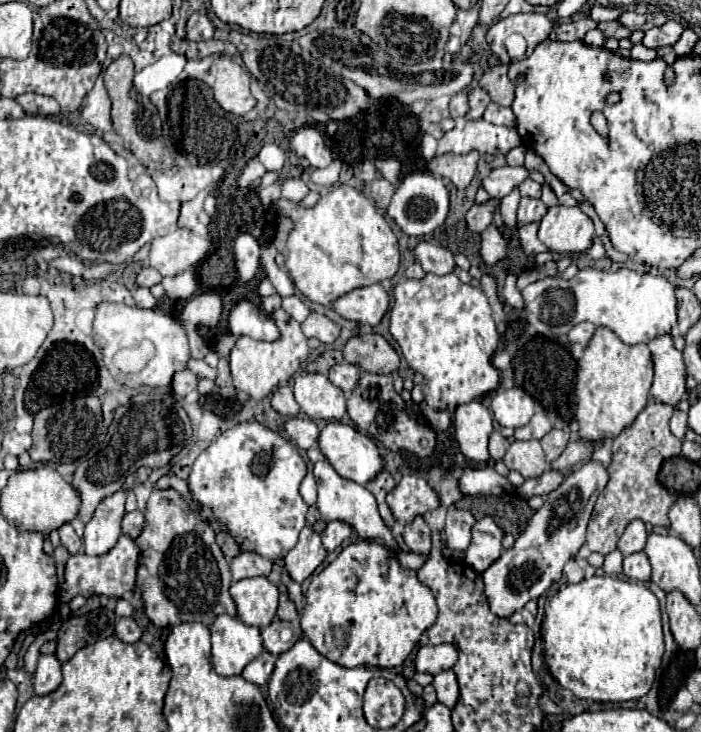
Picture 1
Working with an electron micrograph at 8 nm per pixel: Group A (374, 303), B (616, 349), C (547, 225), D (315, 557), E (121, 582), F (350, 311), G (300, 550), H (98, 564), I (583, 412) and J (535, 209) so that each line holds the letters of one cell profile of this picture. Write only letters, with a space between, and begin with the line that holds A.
A F
B I
C
D G
E H
J

